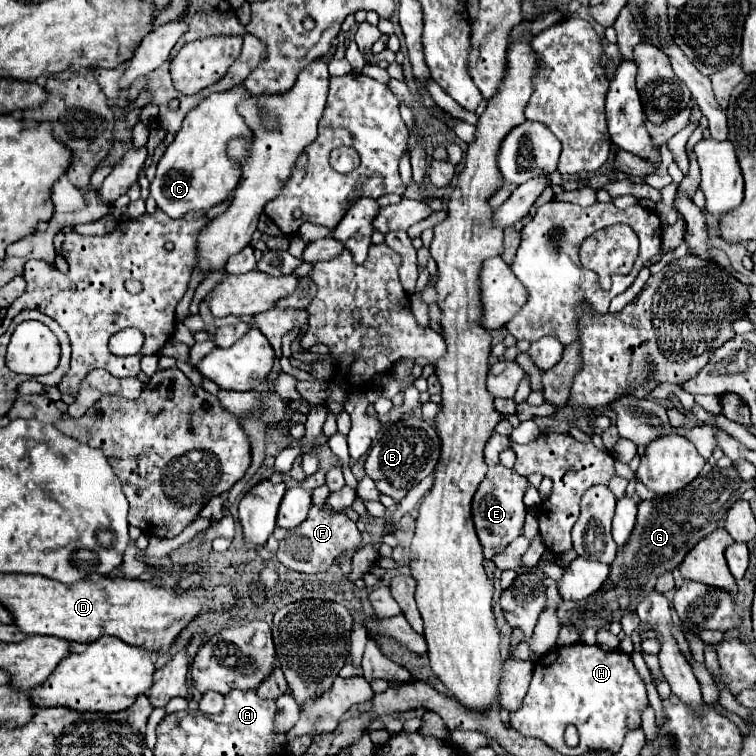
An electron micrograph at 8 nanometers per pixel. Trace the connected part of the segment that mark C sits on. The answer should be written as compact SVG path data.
M235 87L225 93L211 93L185 117L173 143L157 163L157 171L151 181L151 197L171 219L181 219L189 211L211 209L235 191L239 167L227 157L225 147L229 139L249 135L245 121L237 113L237 103L245 97L247 91L243 87Z

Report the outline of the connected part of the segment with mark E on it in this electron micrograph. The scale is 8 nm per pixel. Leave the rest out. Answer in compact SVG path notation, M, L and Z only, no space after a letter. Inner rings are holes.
M493 433L491 439L485 445L485 463L489 467L485 479L481 481L475 497L473 497L473 521L479 535L479 541L483 545L485 559L491 559L495 553L503 551L513 539L517 539L523 531L523 521L527 515L527 509L523 505L523 495L529 487L527 477L517 475L513 469L507 469L499 461L499 453L509 447L509 437L503 437L499 433Z

